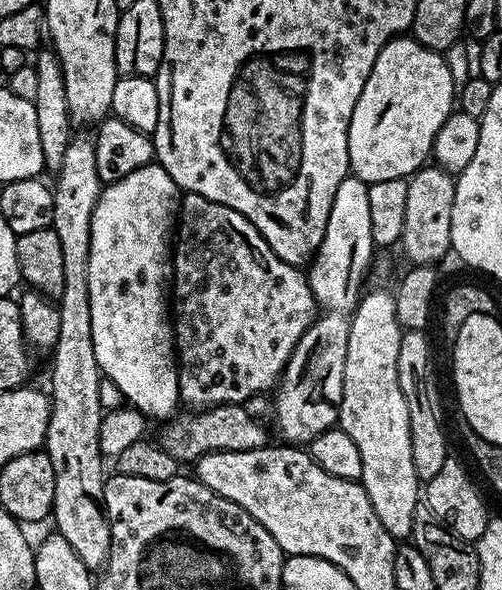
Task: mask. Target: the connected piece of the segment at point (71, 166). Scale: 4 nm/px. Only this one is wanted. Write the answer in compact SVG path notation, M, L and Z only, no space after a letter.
M80 134L73 135L72 141L66 146L66 158L62 161L62 170L55 173L54 187L52 188L52 197L54 198L54 218L52 219L52 229L58 234L58 242L62 246L62 278L64 285L62 286L62 294L58 298L58 307L60 317L58 318L58 342L56 347L51 349L52 356L52 388L50 387L50 399L52 401L52 413L50 414L50 422L46 430L46 438L44 439L43 451L48 453L50 458L50 466L54 466L54 502L52 503L51 519L56 520L54 524L55 531L62 534L62 538L66 538L66 542L70 542L70 546L74 546L74 554L78 554L78 558L82 558L82 562L90 570L103 569L105 562L108 560L108 551L110 550L110 526L108 525L108 515L104 512L104 482L106 479L106 471L104 472L105 457L100 454L100 418L102 409L100 407L100 399L98 398L98 386L102 379L102 373L98 366L98 358L94 358L94 330L90 330L90 286L88 285L88 255L90 254L90 222L94 214L94 206L100 197L100 189L102 187L98 178L98 166L94 166L94 150L95 143L91 139L88 140Z

